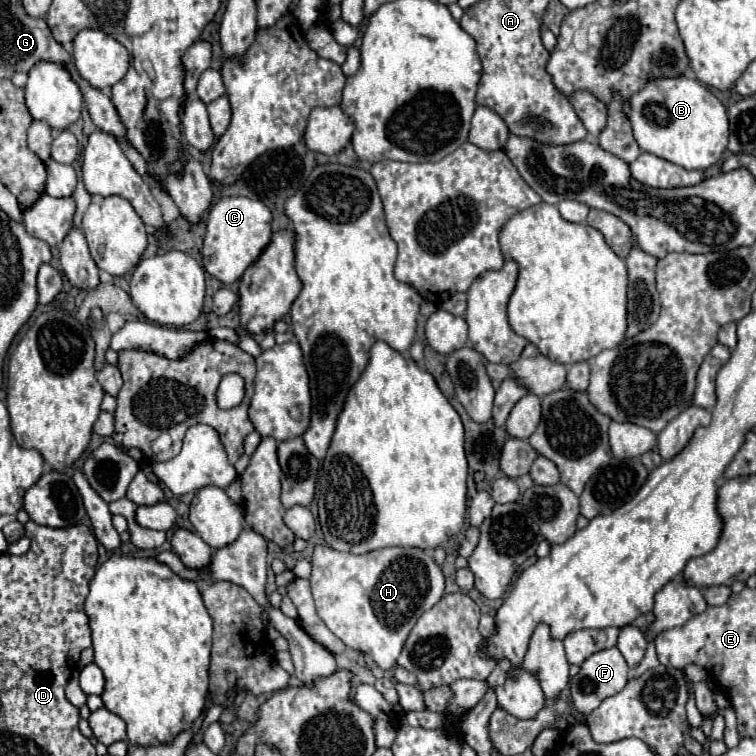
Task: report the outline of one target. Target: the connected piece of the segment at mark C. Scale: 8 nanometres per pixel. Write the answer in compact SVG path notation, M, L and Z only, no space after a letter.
M221 197L211 205L203 241L203 265L221 283L235 283L271 241L271 211L249 197Z

